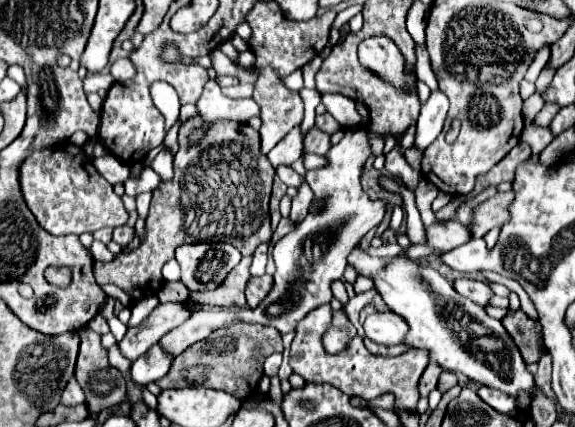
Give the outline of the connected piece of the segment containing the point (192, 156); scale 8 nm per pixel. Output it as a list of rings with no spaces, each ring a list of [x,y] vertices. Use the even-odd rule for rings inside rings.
[[[201,118],[185,122],[179,130],[175,178],[171,182],[161,182],[153,190],[141,246],[131,252],[119,252],[111,262],[95,262],[93,272],[97,282],[117,284],[135,300],[141,300],[161,290],[161,268],[175,256],[175,248],[181,244],[231,242],[243,256],[251,256],[255,248],[261,242],[269,242],[273,234],[269,226],[273,176],[275,168],[267,156],[261,154],[259,132],[249,124],[215,122],[207,126]],[[199,128],[205,128],[203,138],[199,142],[189,142],[189,134]]]

